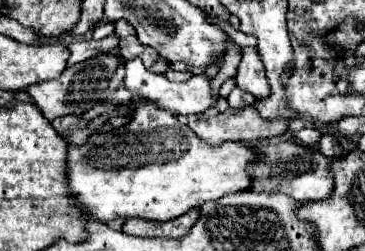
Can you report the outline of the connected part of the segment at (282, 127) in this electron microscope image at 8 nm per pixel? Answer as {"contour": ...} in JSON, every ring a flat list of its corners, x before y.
{"contour":[[247,106,243,110,227,108,225,112,219,112,215,116,209,116,207,120,195,120,189,122,191,130,199,134,205,142,221,144,227,140,237,142,253,142,257,138,269,138,269,136,281,136,287,132,293,118,263,118,259,112,255,112,253,106]]}

